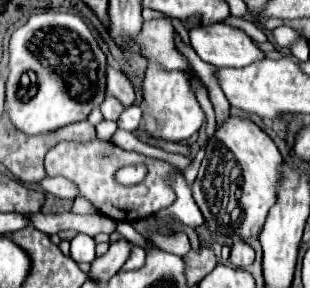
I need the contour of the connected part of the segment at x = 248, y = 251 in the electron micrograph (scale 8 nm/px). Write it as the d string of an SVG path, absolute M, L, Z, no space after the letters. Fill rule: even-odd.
M234 240L230 252L230 264L234 264L234 268L248 268L252 262L254 262L252 246L242 240Z

